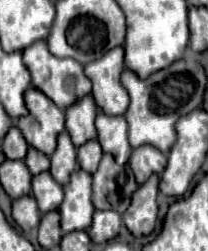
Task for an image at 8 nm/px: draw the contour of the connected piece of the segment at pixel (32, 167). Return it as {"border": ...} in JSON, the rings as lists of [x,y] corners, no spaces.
{"border":[[[29,149],[29,153],[27,153],[27,157],[25,157],[25,163],[27,163],[27,167],[29,167],[29,171],[33,173],[33,175],[39,175],[39,173],[43,173],[43,171],[49,171],[49,165],[51,165],[51,161],[49,161],[49,157],[47,155],[43,155],[43,153],[39,153],[37,149]]]}

